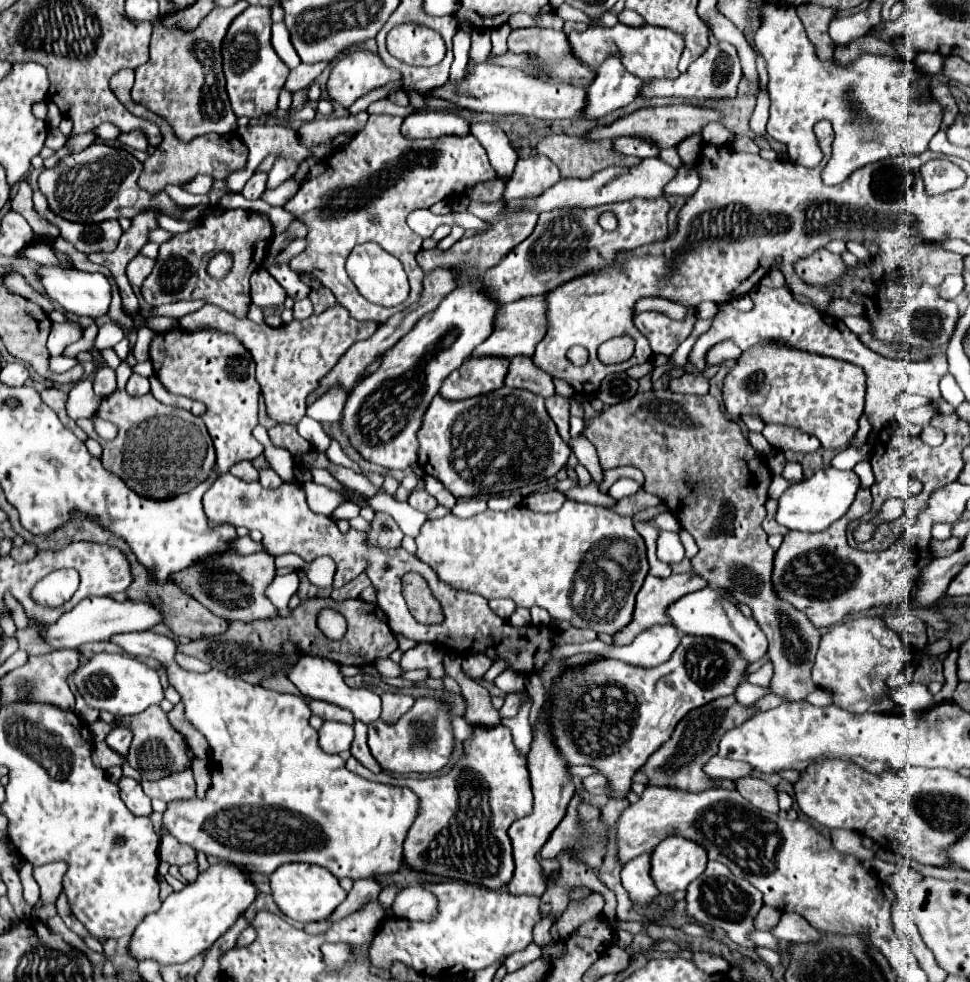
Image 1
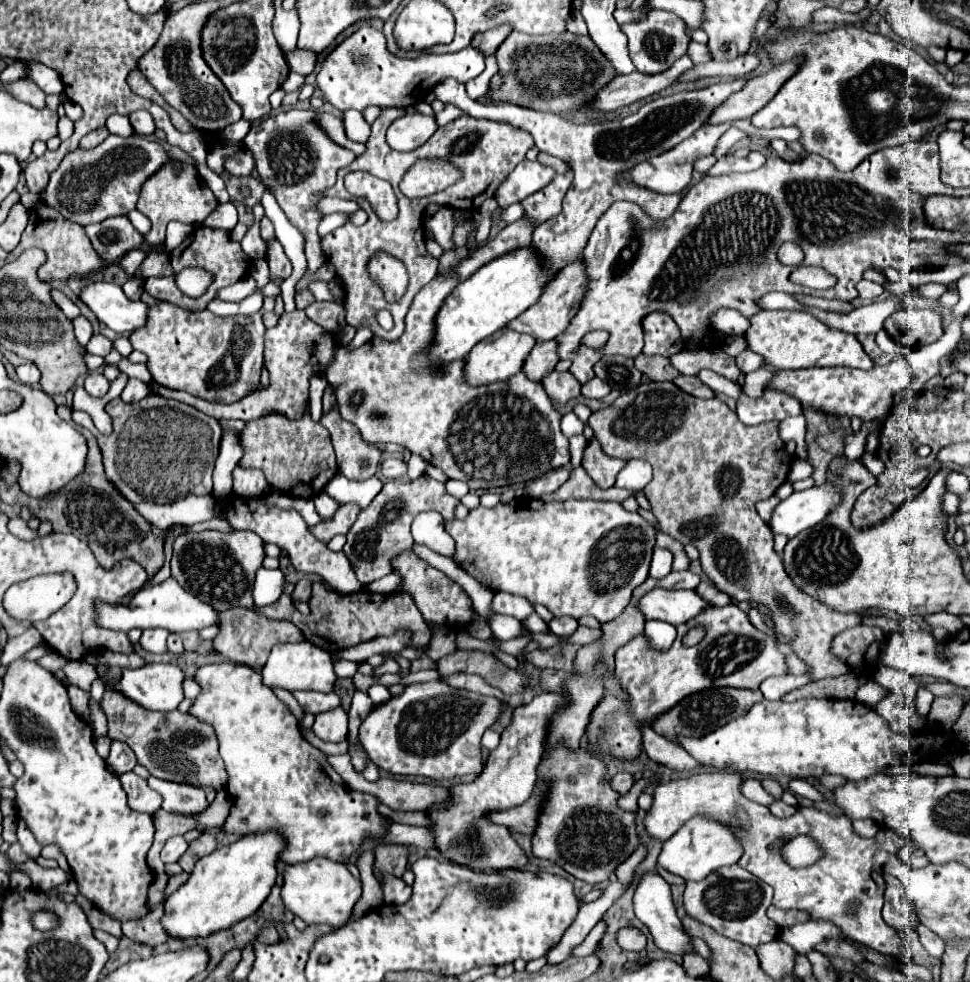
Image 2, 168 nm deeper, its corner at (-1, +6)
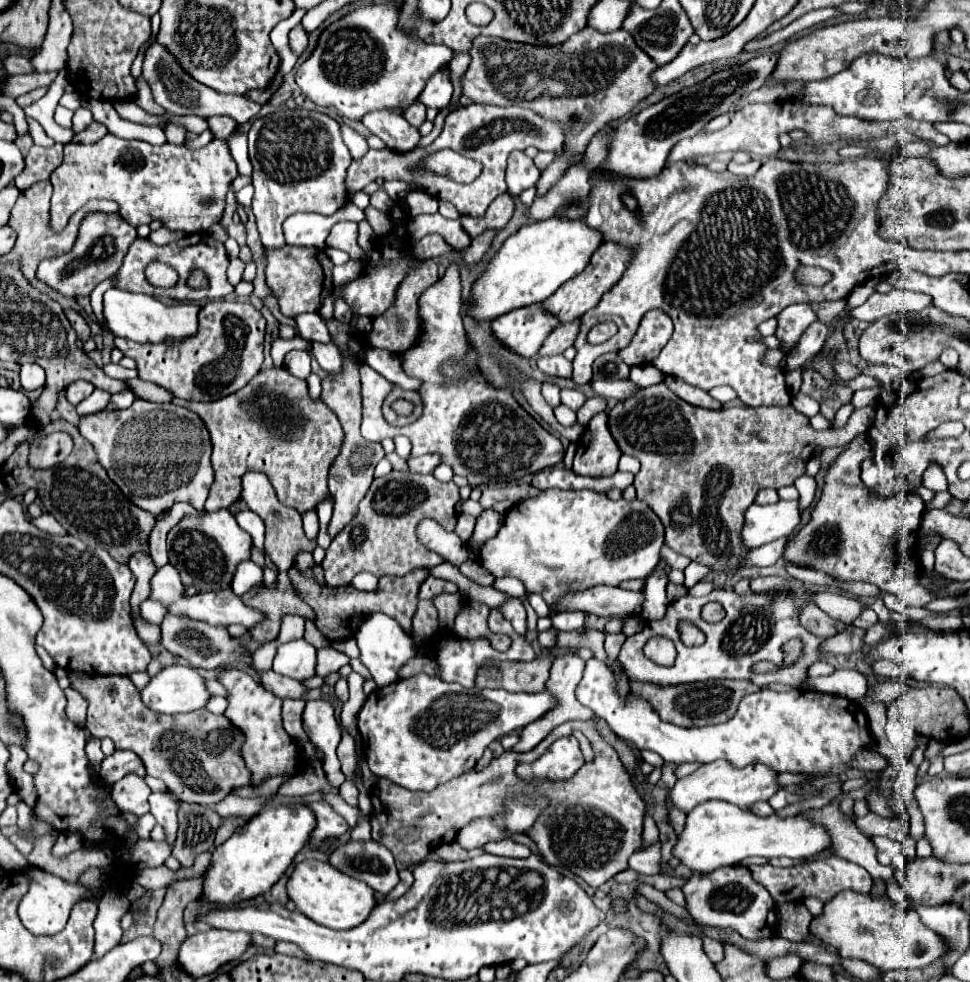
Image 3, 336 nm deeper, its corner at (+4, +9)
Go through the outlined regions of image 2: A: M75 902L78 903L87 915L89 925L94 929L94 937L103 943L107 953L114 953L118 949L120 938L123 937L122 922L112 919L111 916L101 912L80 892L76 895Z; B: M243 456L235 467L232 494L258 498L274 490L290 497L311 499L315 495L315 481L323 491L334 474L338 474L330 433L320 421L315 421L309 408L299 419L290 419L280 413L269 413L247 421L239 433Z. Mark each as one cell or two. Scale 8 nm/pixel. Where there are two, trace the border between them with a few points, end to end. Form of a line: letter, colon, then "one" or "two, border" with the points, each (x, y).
A: two, border (94, 931), (98, 928), (119, 939)
B: two, border (238, 466), (250, 469), (257, 468), (264, 475), (267, 483), (273, 490)

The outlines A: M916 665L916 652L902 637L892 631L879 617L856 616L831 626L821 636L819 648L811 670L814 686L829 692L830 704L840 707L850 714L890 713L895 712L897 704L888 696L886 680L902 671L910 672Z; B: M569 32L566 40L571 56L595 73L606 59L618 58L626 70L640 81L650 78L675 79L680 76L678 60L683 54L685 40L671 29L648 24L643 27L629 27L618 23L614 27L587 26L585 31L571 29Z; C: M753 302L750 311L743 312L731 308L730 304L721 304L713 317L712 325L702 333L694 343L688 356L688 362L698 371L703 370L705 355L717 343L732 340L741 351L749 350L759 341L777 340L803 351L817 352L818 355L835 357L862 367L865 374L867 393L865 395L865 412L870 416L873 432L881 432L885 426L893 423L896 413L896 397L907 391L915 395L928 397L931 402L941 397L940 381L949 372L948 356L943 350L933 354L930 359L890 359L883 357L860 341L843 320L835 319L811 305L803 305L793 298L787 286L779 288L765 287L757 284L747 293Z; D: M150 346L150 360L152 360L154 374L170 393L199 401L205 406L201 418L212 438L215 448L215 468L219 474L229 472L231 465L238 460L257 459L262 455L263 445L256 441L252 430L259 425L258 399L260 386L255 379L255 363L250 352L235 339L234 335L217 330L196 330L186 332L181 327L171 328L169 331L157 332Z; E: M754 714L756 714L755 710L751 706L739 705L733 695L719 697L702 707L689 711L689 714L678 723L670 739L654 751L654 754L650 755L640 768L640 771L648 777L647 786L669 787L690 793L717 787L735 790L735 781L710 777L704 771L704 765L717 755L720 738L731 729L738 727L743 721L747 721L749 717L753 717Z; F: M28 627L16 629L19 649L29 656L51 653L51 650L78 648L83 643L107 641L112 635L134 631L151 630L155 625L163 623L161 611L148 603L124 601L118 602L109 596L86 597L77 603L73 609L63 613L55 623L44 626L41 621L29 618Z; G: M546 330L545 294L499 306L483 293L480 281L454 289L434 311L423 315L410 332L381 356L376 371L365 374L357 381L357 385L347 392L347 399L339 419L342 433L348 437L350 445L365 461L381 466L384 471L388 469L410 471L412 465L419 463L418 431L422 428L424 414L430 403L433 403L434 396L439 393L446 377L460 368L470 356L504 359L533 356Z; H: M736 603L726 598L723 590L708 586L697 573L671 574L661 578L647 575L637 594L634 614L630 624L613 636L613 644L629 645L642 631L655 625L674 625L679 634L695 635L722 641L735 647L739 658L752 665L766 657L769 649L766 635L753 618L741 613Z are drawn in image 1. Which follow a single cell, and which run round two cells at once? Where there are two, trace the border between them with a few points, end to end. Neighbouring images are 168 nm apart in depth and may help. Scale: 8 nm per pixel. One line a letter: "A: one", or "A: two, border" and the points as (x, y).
A: one
B: one
C: one
D: one
E: one
F: two, border (45, 626), (38, 633), (38, 636), (51, 649)
G: two, border (499, 306), (494, 314), (493, 325), (489, 335), (471, 353), (472, 355)
H: two, border (707, 586), (684, 594), (668, 608), (671, 623)

